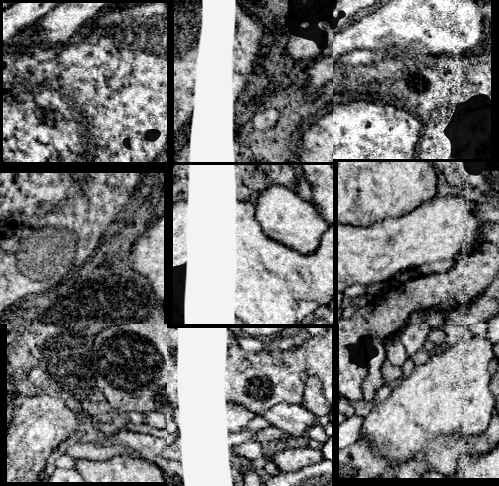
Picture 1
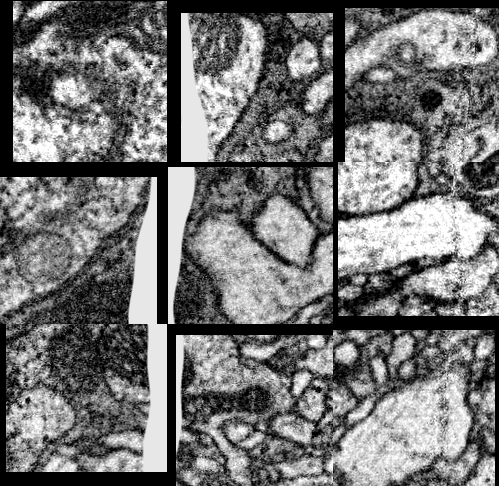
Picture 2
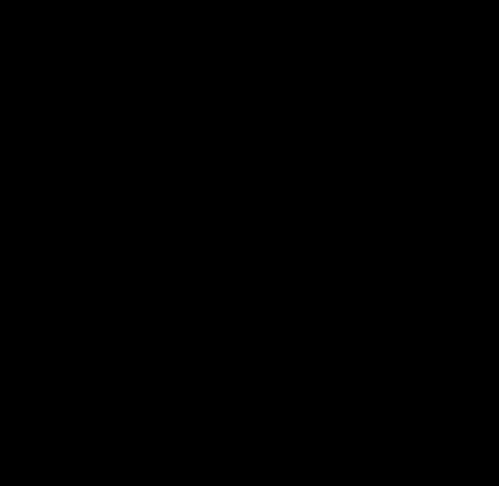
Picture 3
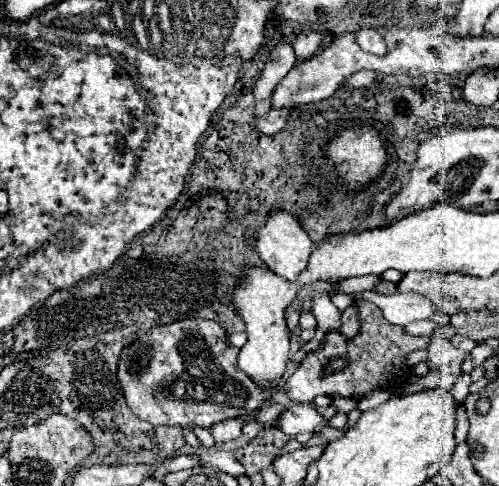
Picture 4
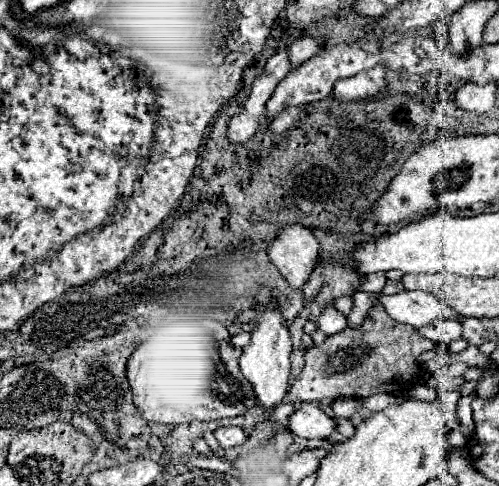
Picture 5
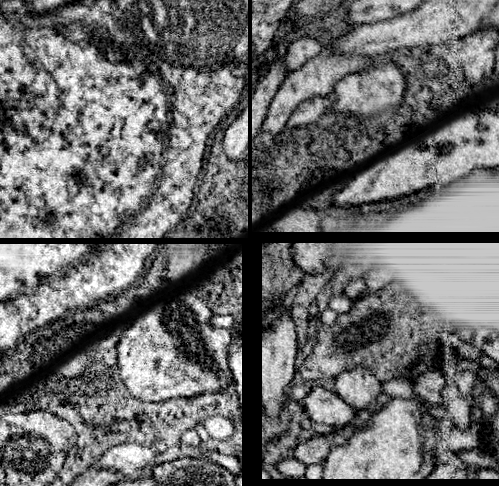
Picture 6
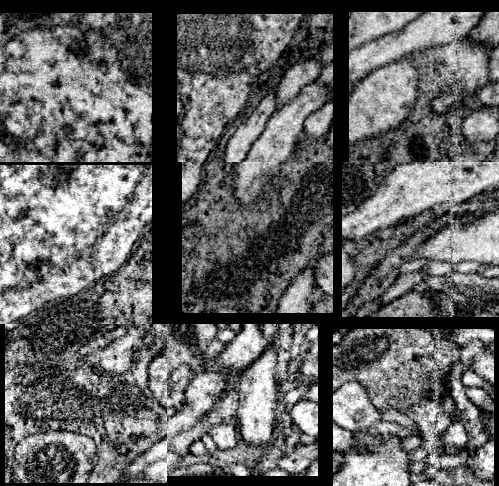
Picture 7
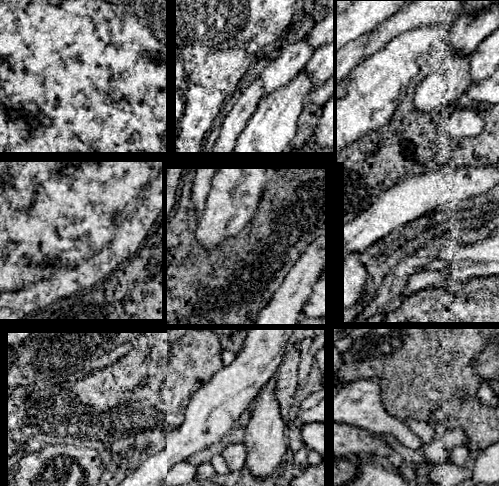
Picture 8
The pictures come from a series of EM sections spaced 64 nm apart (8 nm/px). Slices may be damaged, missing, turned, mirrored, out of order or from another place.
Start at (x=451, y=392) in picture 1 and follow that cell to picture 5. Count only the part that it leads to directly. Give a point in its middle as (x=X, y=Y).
(x=391, y=456)

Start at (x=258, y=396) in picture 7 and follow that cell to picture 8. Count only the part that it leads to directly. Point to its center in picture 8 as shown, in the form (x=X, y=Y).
(x=266, y=449)

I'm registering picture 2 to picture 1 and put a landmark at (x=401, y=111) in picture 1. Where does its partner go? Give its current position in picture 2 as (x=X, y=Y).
(x=413, y=123)

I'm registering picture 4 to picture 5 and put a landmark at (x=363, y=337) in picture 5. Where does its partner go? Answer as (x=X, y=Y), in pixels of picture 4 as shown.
(x=363, y=337)

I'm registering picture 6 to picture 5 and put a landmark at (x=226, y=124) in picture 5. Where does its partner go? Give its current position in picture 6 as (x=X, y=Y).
(x=230, y=130)

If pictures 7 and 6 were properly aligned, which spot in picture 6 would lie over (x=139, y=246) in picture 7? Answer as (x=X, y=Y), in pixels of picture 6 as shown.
(x=156, y=264)

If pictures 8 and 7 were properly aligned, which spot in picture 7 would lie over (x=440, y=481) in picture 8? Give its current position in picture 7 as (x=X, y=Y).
(x=433, y=481)

